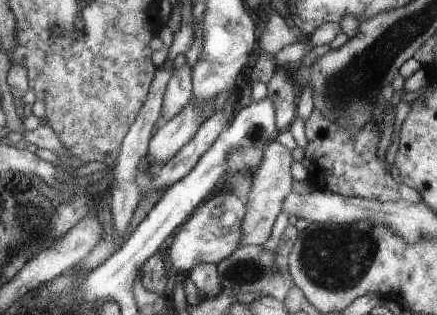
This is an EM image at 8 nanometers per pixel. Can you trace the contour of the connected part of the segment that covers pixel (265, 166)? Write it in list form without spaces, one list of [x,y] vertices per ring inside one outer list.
[[[269,142],[263,148],[263,159],[261,165],[252,174],[252,188],[245,201],[244,219],[241,219],[241,238],[240,245],[262,245],[271,233],[275,218],[281,212],[281,201],[291,190],[292,164],[291,151],[282,147],[277,142]]]

